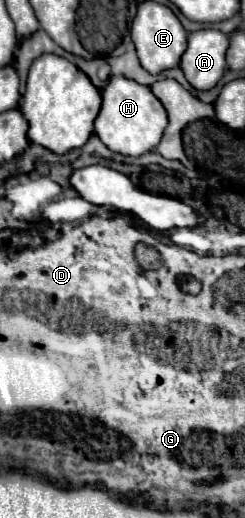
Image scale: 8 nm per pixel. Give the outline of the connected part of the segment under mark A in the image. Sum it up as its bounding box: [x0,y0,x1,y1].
[179,30,229,92]

